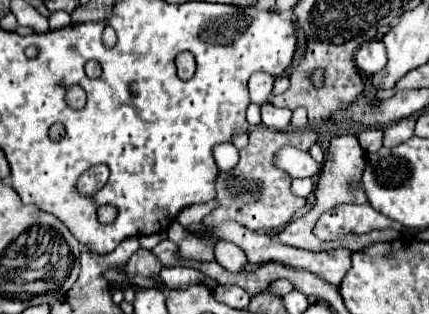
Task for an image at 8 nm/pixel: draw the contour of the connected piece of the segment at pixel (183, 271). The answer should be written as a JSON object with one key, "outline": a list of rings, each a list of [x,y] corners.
{"outline":[[[163,268],[159,274],[159,282],[163,282],[165,286],[169,286],[171,290],[175,288],[183,288],[187,284],[195,284],[195,282],[203,282],[209,286],[215,286],[215,282],[203,274],[199,274],[193,268]]]}

